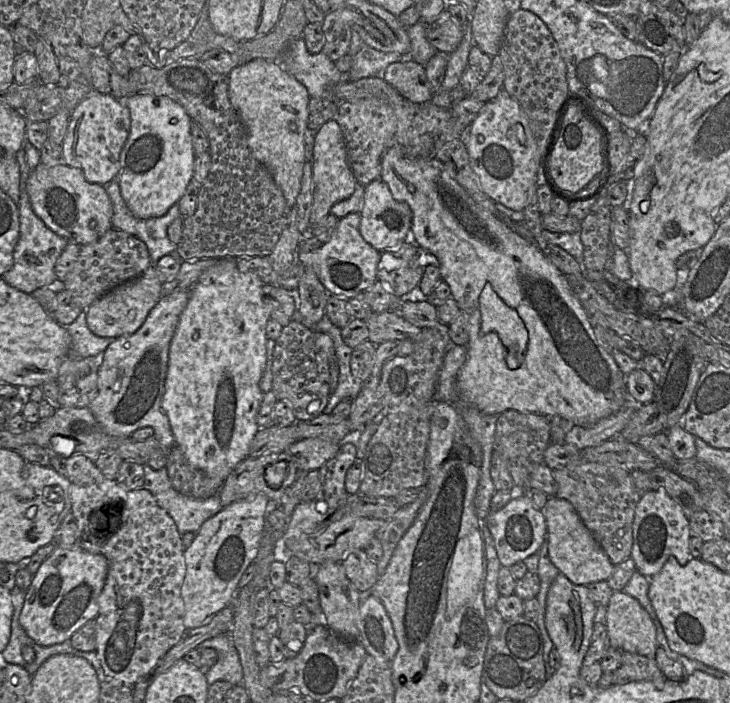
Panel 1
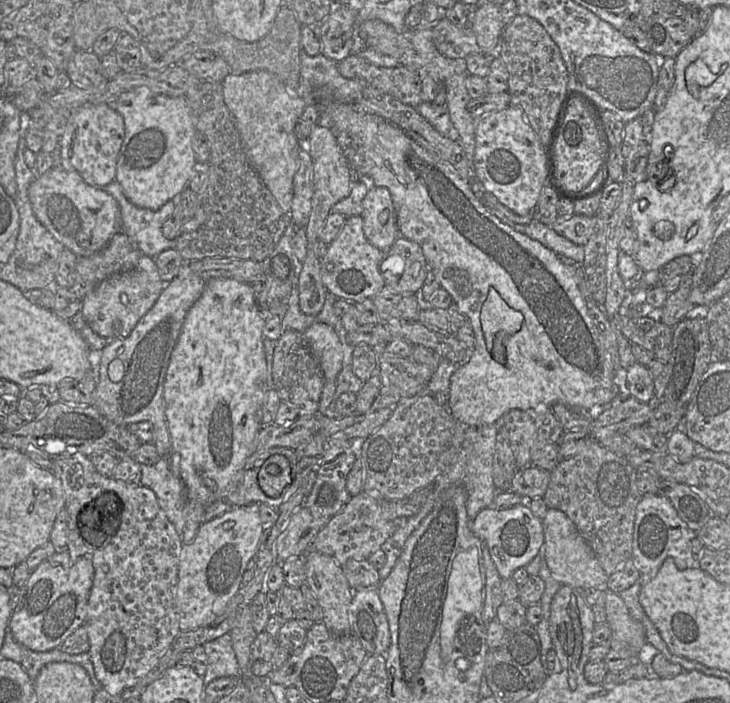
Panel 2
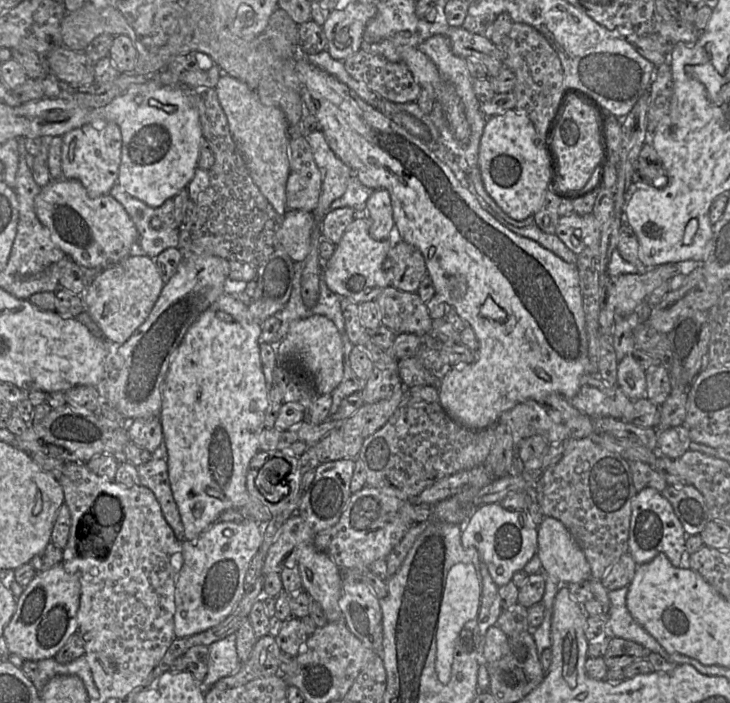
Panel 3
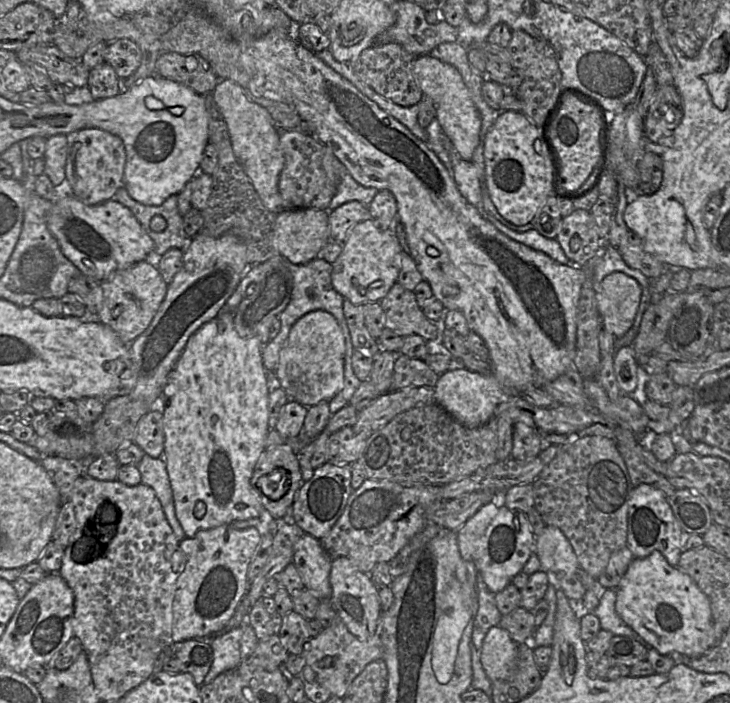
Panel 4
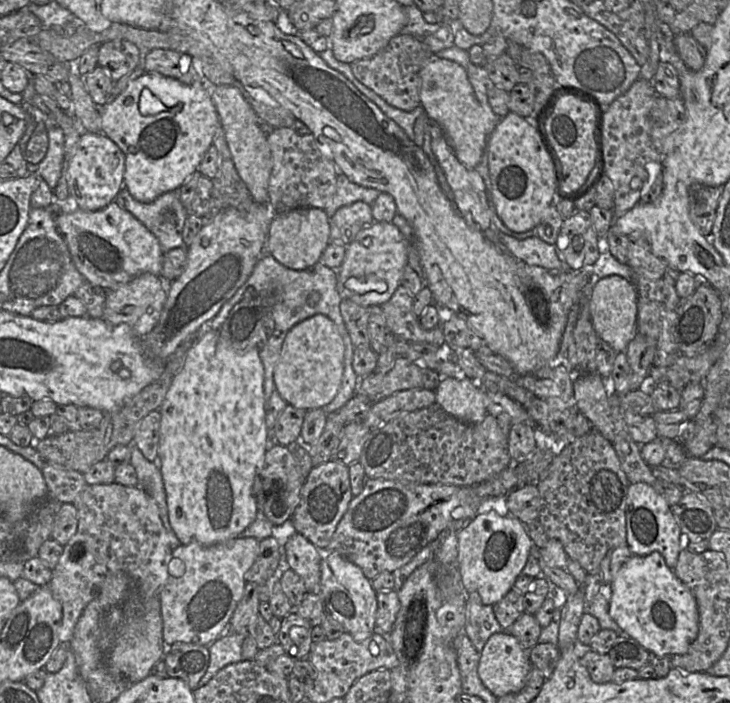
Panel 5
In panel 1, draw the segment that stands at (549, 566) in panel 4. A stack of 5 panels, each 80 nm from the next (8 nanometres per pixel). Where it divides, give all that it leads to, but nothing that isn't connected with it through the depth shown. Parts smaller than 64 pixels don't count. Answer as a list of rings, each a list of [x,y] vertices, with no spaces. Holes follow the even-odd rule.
[[[550,497],[542,509],[548,537],[548,554],[552,564],[575,585],[606,581],[615,565],[584,526],[570,502]]]

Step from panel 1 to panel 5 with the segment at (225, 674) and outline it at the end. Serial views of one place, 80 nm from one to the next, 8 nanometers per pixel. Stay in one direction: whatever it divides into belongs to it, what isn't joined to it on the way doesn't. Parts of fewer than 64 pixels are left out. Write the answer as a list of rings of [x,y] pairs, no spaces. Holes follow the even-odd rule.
[[[227,626],[218,639],[208,646],[210,661],[207,671],[199,681],[200,687],[207,684],[225,666],[243,660],[242,643],[247,635],[247,629],[244,632],[232,632]]]

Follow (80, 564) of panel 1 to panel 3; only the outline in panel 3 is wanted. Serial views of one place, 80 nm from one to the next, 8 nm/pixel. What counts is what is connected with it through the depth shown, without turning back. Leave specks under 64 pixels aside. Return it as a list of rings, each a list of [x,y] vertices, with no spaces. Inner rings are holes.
[[[62,564],[38,572],[17,599],[16,611],[4,629],[3,640],[9,654],[24,661],[53,658],[78,631],[80,591],[78,576],[66,572]]]

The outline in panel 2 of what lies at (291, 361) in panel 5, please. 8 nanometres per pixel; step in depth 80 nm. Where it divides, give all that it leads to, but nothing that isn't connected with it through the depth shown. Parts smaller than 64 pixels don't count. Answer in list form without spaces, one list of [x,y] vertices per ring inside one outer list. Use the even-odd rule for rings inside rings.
[[[313,323],[303,336],[317,359],[325,381],[335,381],[342,367],[342,345],[335,330],[325,323]]]

